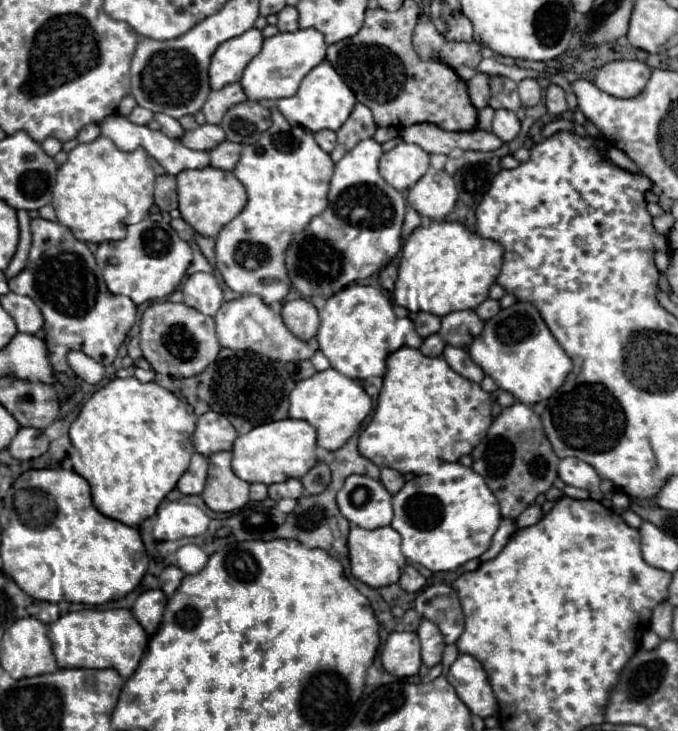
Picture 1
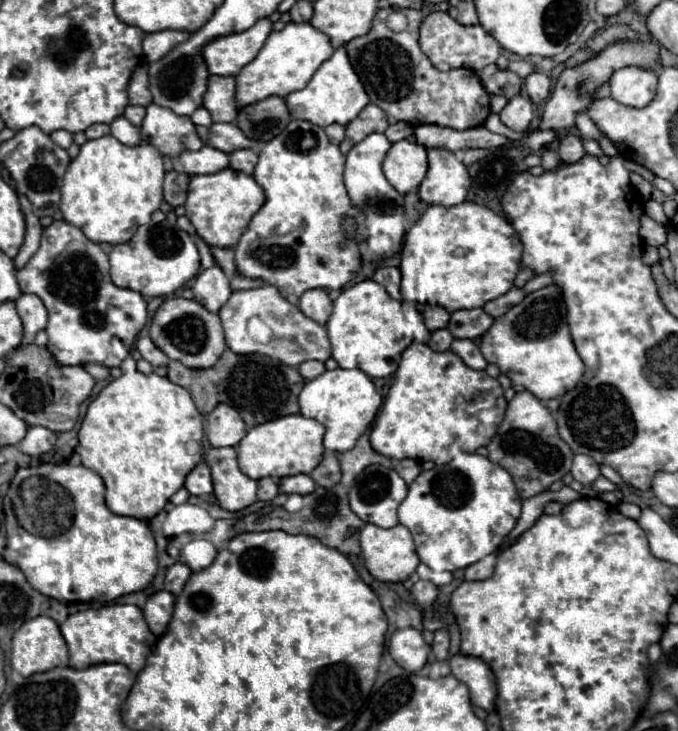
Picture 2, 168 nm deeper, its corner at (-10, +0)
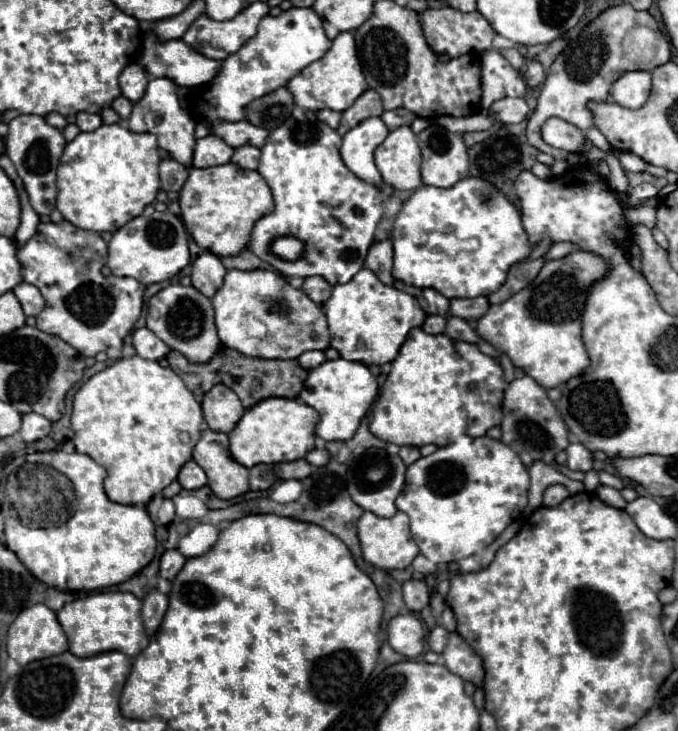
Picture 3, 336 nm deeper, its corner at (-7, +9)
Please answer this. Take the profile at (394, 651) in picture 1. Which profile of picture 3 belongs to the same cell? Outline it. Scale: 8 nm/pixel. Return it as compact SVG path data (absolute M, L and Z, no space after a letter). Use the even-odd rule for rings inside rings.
M414 614L394 616L388 624L388 642L398 654L416 658L424 648L424 630L420 620Z

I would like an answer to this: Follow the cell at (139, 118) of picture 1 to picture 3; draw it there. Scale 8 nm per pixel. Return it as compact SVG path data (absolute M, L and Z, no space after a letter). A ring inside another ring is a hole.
M118 96L118 98L112 102L112 108L120 114L122 122L126 124L126 122L128 122L128 116L130 116L130 112L132 112L132 108L134 108L134 102L130 102L130 100L124 98L124 96Z

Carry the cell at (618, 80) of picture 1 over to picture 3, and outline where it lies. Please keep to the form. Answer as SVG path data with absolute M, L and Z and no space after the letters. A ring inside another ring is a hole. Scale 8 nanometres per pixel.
M624 72L612 86L612 98L624 108L640 108L650 94L650 72Z

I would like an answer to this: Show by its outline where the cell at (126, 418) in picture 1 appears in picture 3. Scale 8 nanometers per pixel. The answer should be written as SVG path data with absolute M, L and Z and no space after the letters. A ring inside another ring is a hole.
M140 356L118 360L106 370L94 374L76 392L70 420L76 450L90 456L108 472L104 480L104 490L108 498L118 504L134 506L146 506L156 494L160 494L168 484L176 480L180 468L192 458L192 448L200 438L200 424L204 422L202 408L196 402L194 394L186 388L182 378L172 372L172 368L164 368L158 362L144 360ZM180 432L188 432L192 442L182 444L178 438Z

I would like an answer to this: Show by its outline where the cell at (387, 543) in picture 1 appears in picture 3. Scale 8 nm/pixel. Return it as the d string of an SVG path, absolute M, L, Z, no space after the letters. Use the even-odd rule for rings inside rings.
M364 512L358 520L358 538L362 544L364 560L382 570L408 568L418 554L418 546L410 536L408 516L404 512L396 512L396 516L392 516L392 518L378 518L372 512Z

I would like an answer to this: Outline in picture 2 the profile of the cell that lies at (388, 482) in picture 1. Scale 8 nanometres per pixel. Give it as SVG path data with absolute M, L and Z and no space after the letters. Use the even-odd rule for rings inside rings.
M401 459L397 463L397 473L405 479L407 485L411 485L415 481L415 477L421 473L421 465L415 459Z

